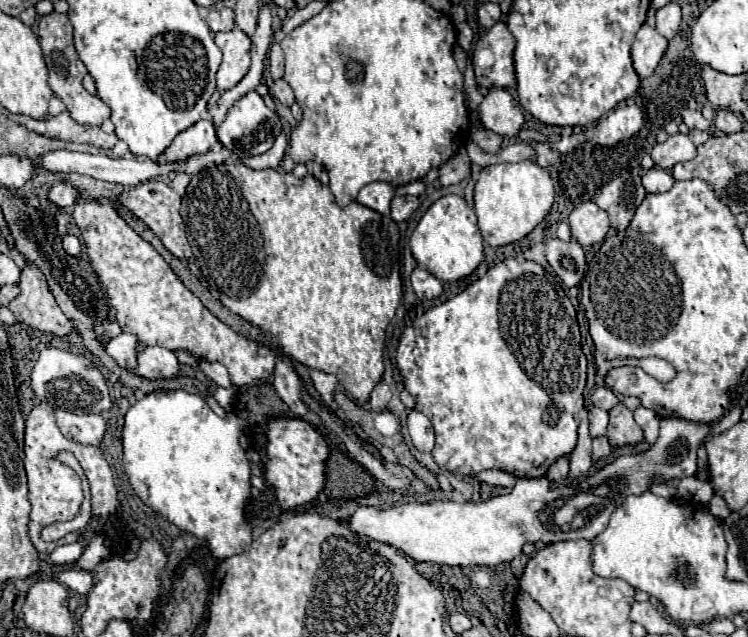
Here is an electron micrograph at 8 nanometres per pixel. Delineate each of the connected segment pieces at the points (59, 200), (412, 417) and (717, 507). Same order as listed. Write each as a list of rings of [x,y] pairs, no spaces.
[[[56,183],[56,185],[52,185],[52,191],[50,191],[48,197],[58,207],[66,209],[66,207],[70,207],[70,205],[76,203],[76,195],[78,195],[78,191],[72,185],[68,185],[68,183]]]
[[[410,409],[406,425],[408,425],[408,433],[412,437],[414,447],[418,451],[430,453],[434,449],[434,431],[432,431],[430,419],[424,413],[420,413],[418,409]]]
[[[714,495],[714,497],[712,497],[712,501],[710,501],[708,509],[710,509],[710,513],[712,513],[714,517],[720,517],[720,519],[726,519],[726,517],[730,515],[730,509],[726,507],[724,499],[722,499],[722,497],[718,497],[718,495]]]

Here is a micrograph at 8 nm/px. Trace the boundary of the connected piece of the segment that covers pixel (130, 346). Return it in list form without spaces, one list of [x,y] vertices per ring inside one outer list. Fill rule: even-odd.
[[[120,333],[106,345],[108,355],[124,369],[134,371],[138,365],[138,337],[132,333]]]

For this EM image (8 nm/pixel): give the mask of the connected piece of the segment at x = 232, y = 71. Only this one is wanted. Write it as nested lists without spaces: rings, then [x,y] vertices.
[[[238,27],[228,33],[216,33],[216,45],[222,51],[222,63],[216,73],[216,87],[220,91],[232,89],[250,67],[250,37]]]

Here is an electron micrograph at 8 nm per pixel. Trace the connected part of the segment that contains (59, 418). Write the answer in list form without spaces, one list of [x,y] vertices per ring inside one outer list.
[[[62,409],[52,411],[58,427],[62,427],[64,437],[82,445],[102,445],[106,433],[106,419],[102,415],[76,415]]]

